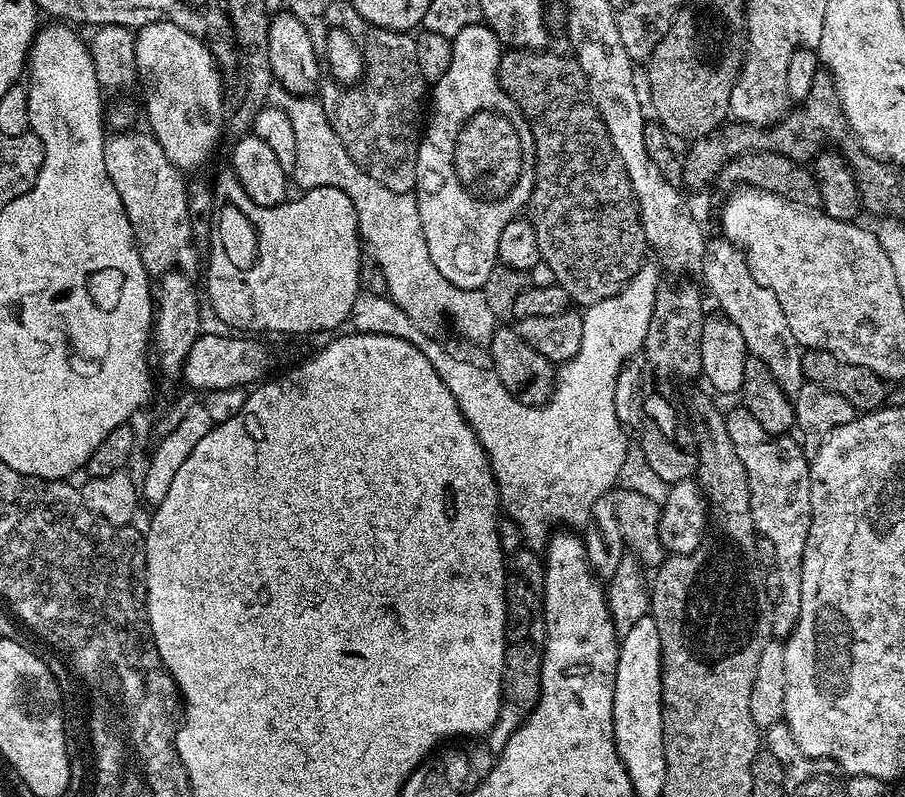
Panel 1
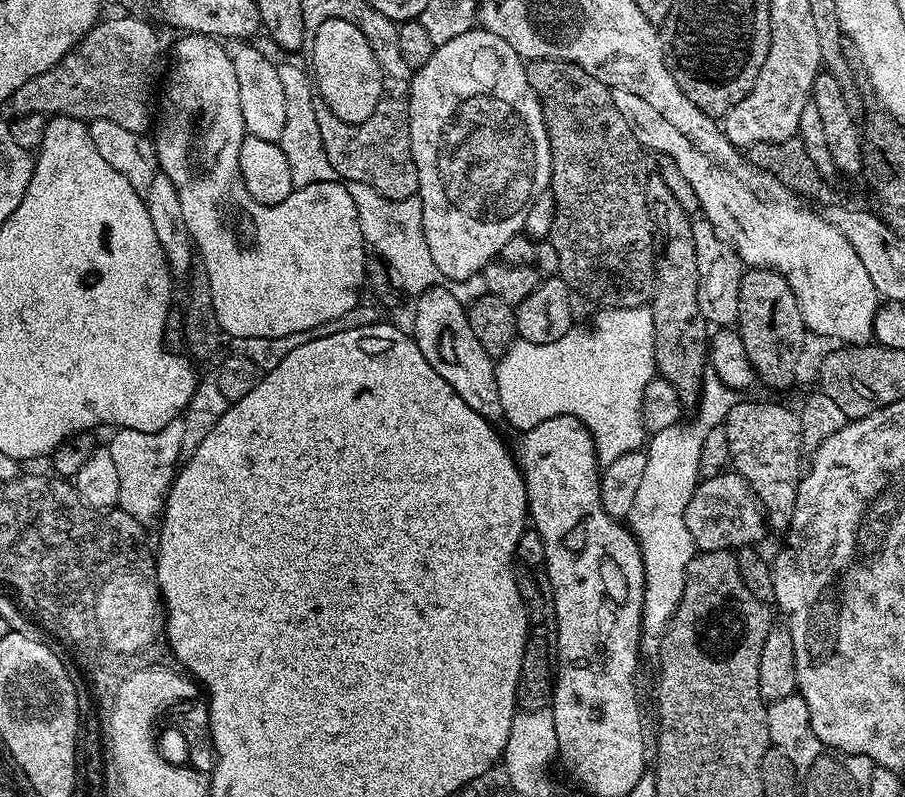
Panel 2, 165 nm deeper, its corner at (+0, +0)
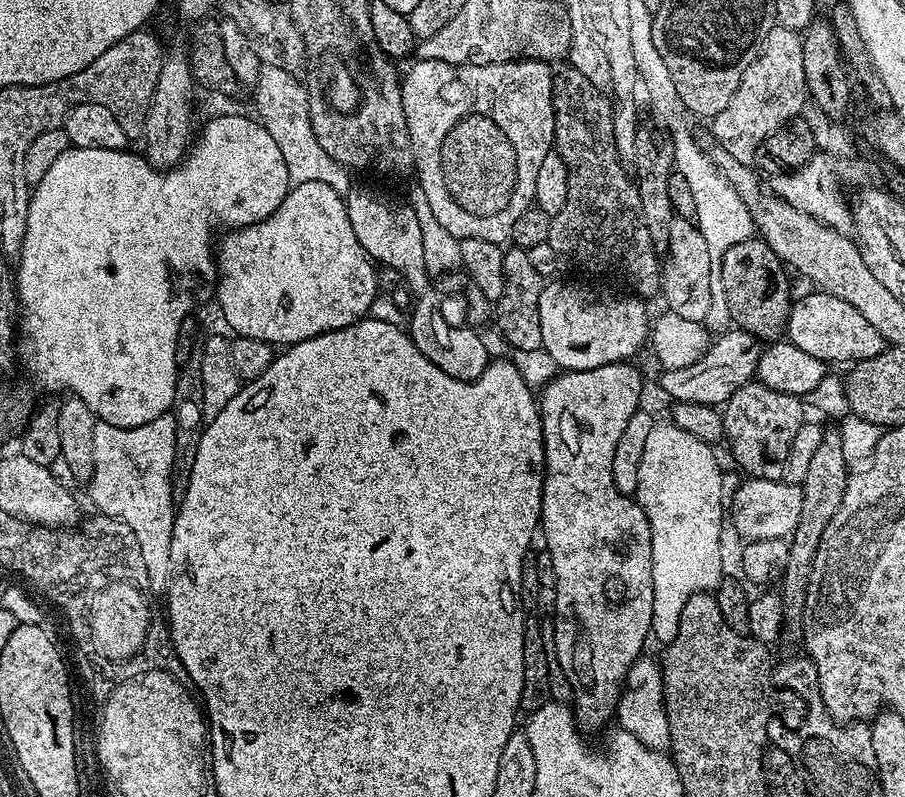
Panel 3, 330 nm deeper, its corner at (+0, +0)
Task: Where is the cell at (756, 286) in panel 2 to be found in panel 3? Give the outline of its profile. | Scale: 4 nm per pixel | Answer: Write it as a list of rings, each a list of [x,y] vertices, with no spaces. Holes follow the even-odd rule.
[[[751,238],[726,250],[721,266],[725,290],[722,303],[732,315],[731,323],[737,329],[756,336],[761,342],[779,341],[785,335],[794,301],[794,294],[788,289],[789,273],[784,261],[774,254],[774,250],[770,250],[764,240]]]

